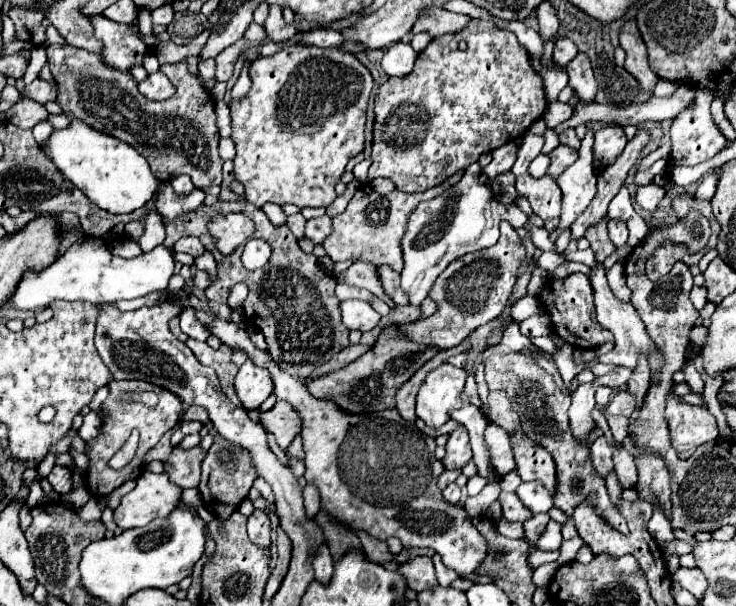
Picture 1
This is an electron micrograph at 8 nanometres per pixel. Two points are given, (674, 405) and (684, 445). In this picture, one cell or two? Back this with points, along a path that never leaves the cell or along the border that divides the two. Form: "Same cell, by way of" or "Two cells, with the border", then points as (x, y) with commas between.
Same cell, by way of (687, 415)

